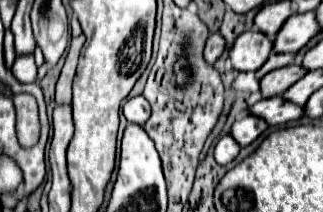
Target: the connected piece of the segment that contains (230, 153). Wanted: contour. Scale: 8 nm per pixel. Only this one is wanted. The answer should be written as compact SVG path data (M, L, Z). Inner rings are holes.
M232 134L222 136L220 142L218 142L216 148L214 148L214 158L216 158L218 164L230 164L238 154L240 154L240 148L238 148L238 144L234 142Z

